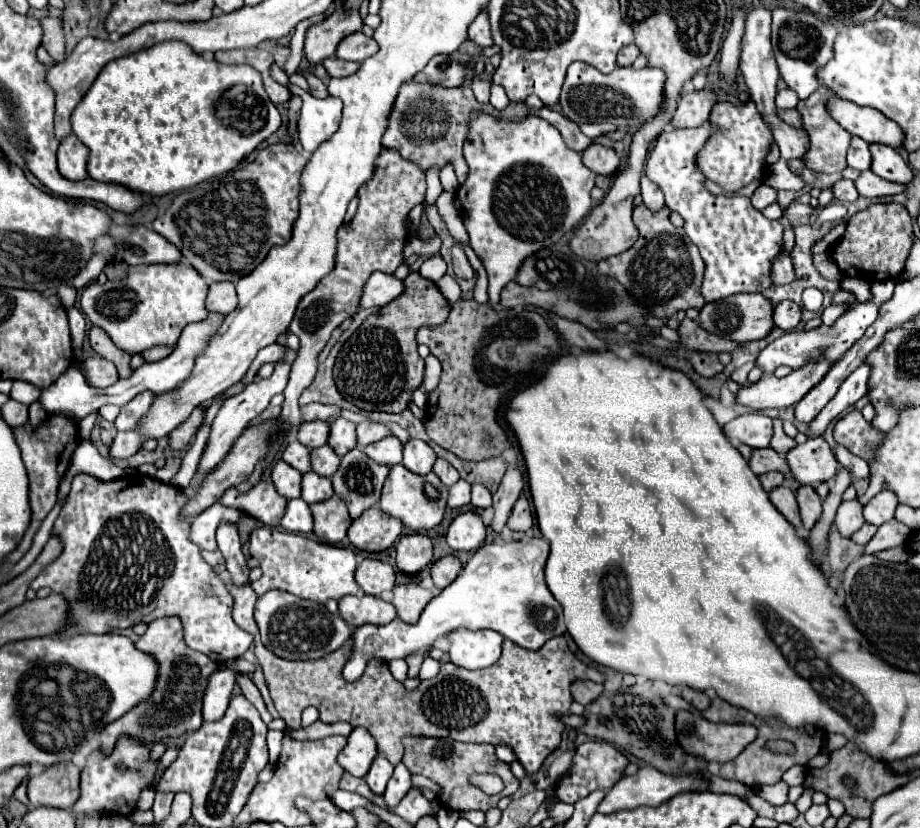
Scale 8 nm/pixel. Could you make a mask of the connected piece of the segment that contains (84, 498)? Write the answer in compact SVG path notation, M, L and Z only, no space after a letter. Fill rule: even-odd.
M140 472L110 482L98 480L90 474L78 474L72 480L72 490L66 496L62 512L52 530L64 542L64 552L30 584L32 590L48 586L52 592L66 598L68 620L72 622L58 632L58 636L104 634L112 632L114 628L130 628L138 622L146 622L150 614L162 606L162 616L182 618L186 644L208 654L214 662L240 658L250 648L252 634L236 626L232 618L234 598L226 590L224 582L214 574L212 566L204 562L200 548L190 542L190 518L182 516L186 502L188 496L182 488L174 488L172 484L164 484L158 478L150 478Z

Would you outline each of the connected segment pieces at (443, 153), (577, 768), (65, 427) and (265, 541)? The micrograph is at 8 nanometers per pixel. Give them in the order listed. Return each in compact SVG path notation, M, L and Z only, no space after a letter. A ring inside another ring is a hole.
M406 82L400 90L400 98L396 100L396 110L392 112L388 130L384 132L384 146L396 146L396 150L400 150L404 158L420 164L422 170L428 170L432 164L444 166L446 162L454 162L458 182L464 184L468 166L462 158L462 142L470 130L468 120L476 110L484 114L492 114L494 118L500 118L506 122L508 118L512 118L512 122L518 122L528 116L528 108L522 102L510 104L504 110L496 110L490 104L480 104L474 98L474 92L470 86L444 90L440 86L416 86L414 82Z
M598 740L584 742L576 748L576 756L572 760L570 774L556 784L554 796L562 802L574 804L576 800L588 796L588 792L592 792L592 790L610 790L614 786L614 782L620 780L626 766L628 766L628 758L620 750L616 750L612 744L598 742Z
M46 418L42 422L40 428L36 430L26 430L26 428L14 428L16 434L16 442L22 450L22 460L26 464L28 470L28 478L30 478L30 506L32 506L32 522L30 528L26 530L24 538L20 540L18 548L6 558L6 562L16 564L32 546L34 534L38 532L40 524L44 522L44 518L48 516L48 512L52 510L52 506L56 504L56 492L58 492L58 484L64 476L64 472L68 470L70 458L74 454L74 448L78 444L78 436L76 436L76 422L68 422L68 418Z
M260 528L250 534L248 550L262 568L262 578L252 582L258 596L262 596L266 590L280 588L304 600L326 604L328 600L340 600L348 594L360 594L360 586L354 580L356 554L350 548L322 544L298 533Z

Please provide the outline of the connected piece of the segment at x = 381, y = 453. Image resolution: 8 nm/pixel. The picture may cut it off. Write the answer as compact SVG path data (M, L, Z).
M388 436L388 438L382 438L380 442L368 444L364 448L364 452L372 460L386 464L386 466L394 466L394 464L402 462L402 442L396 436Z

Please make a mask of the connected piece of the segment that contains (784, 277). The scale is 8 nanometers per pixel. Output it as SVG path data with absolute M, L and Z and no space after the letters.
M778 254L772 262L772 284L790 284L796 276L794 276L794 268L792 268L792 260L786 254Z

